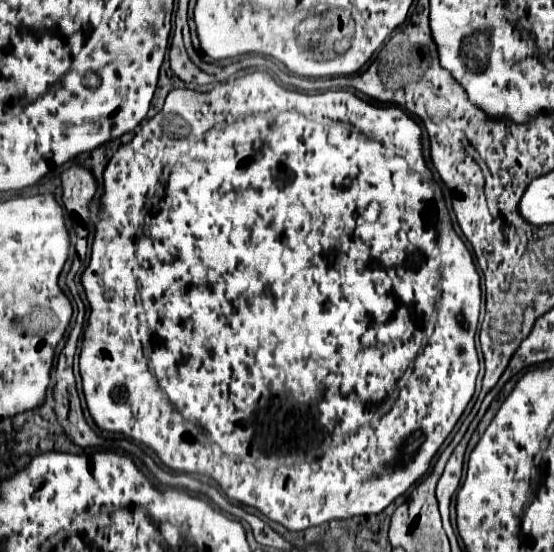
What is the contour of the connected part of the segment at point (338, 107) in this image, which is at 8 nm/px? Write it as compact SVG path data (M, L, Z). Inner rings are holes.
M250 71L240 77L228 79L224 83L218 83L212 91L200 93L194 89L174 89L168 93L164 109L146 121L140 131L134 135L134 139L126 145L122 145L112 159L108 161L103 173L103 195L100 199L100 213L96 217L96 231L94 231L94 243L92 243L92 253L90 253L90 263L86 271L80 277L80 283L84 287L84 293L90 301L92 313L84 331L84 341L82 341L82 351L80 351L80 375L82 375L82 389L84 397L88 403L88 411L94 419L94 423L108 433L122 433L128 439L134 439L138 443L144 443L150 447L160 461L176 471L176 473L196 473L196 475L206 475L214 479L222 491L226 493L228 499L238 501L242 505L258 509L262 515L268 519L284 525L288 531L302 531L306 527L316 527L332 519L348 519L356 515L372 515L384 511L396 497L400 497L408 487L412 487L430 467L432 457L444 443L444 439L450 435L454 429L456 421L464 413L468 401L474 395L474 385L476 385L476 375L479 373L479 358L477 349L474 347L474 335L476 335L482 291L480 287L480 275L474 267L472 255L466 249L464 241L456 231L452 229L452 221L440 186L434 181L432 171L428 169L422 153L422 129L420 125L406 115L400 107L384 107L384 105L374 105L368 103L360 97L356 97L350 91L324 91L324 93L304 93L304 91L294 91L278 85L274 77L266 71ZM436 315L436 325L434 331L430 333L430 341L424 345L426 325L428 321Z

